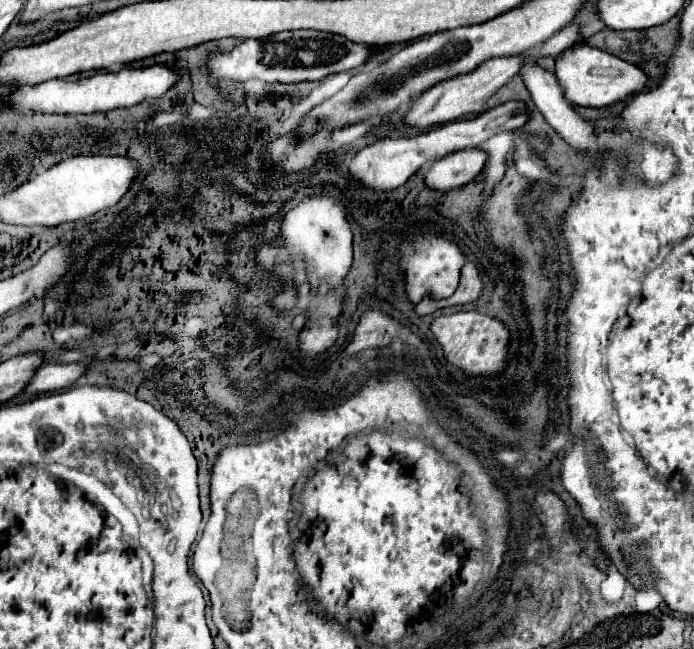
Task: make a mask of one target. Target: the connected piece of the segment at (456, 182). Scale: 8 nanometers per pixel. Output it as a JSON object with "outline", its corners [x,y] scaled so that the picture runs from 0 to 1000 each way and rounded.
{"outline":[[[693,230],[656,233],[633,248],[627,248],[615,263],[610,263],[610,282],[624,294],[650,294],[682,279],[699,257],[702,239]]]}

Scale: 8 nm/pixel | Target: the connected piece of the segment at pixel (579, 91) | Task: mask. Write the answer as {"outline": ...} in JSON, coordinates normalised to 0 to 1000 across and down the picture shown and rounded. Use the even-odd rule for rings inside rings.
{"outline":[[[843,63],[820,72],[817,79],[811,79],[811,85],[800,91],[797,116],[805,122],[811,146],[817,146],[820,159],[840,165],[872,165],[889,159],[903,146],[924,140],[932,128],[932,116],[924,106],[875,79],[852,72]]]}

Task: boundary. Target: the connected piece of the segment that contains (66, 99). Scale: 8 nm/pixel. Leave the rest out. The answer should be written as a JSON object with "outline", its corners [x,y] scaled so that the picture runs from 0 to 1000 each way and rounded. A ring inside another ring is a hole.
{"outline":[[[220,100],[212,106],[174,106],[171,112],[140,109],[134,119],[114,122],[73,122],[50,134],[30,134],[13,153],[22,171],[65,171],[65,174],[140,174],[169,165],[189,165],[203,156],[223,156],[241,137],[255,128],[255,109],[238,100]]]}

